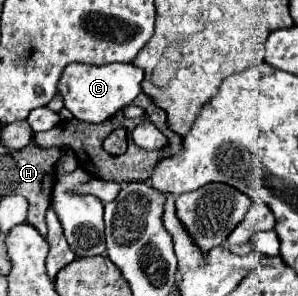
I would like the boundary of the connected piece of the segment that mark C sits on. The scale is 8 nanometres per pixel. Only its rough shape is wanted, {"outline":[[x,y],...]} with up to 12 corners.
{"outline":[[72,63],[58,91],[76,119],[102,123],[142,93],[132,63]]}

